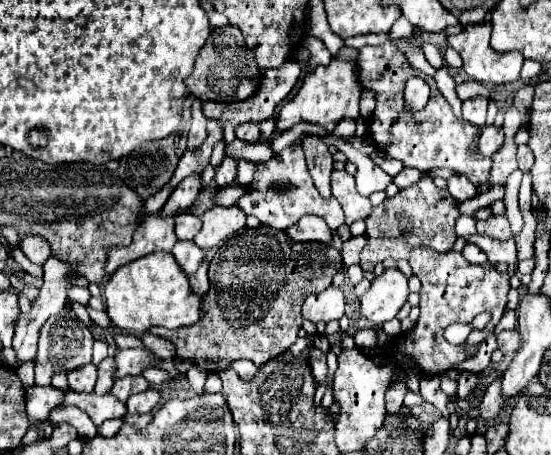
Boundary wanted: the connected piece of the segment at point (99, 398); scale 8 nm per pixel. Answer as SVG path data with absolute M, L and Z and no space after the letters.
M67 393L63 405L77 405L83 409L91 421L99 427L105 419L123 419L127 415L127 405L115 399L115 395L97 395L97 393Z

